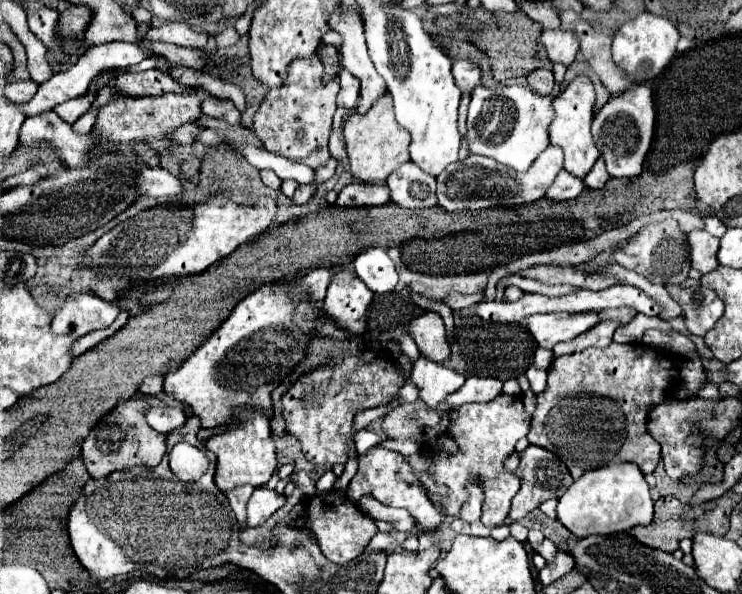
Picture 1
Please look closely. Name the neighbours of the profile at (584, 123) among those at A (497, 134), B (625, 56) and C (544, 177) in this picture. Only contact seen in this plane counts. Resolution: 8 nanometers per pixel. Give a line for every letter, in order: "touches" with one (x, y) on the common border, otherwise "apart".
A: touches (551, 119)
B: apart
C: touches (562, 153)

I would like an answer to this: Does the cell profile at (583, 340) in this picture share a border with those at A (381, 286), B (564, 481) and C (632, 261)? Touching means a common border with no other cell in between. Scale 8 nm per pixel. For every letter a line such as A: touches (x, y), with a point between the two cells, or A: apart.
A: apart
B: apart
C: apart

